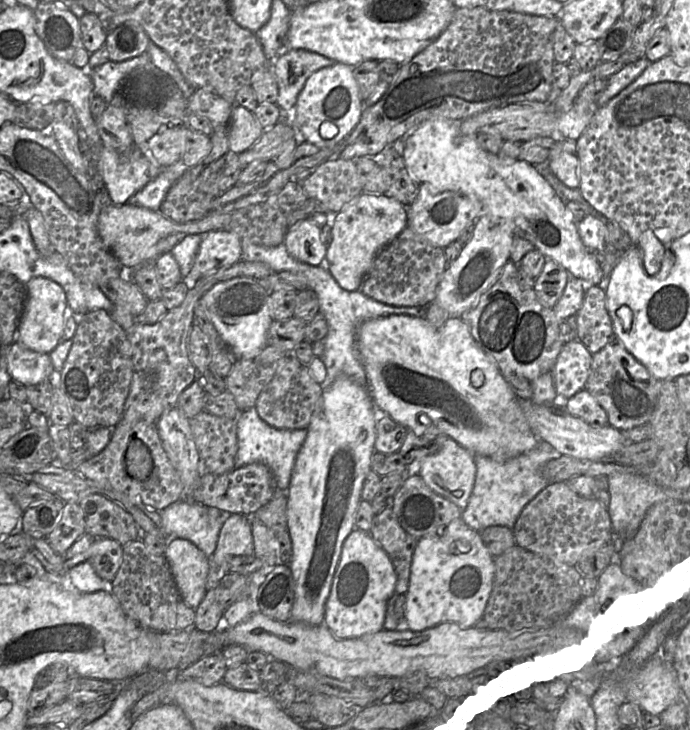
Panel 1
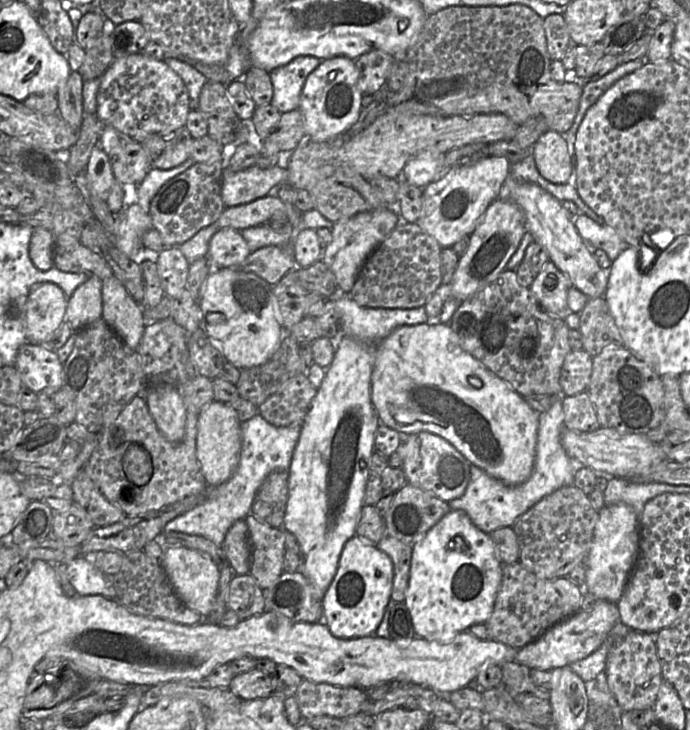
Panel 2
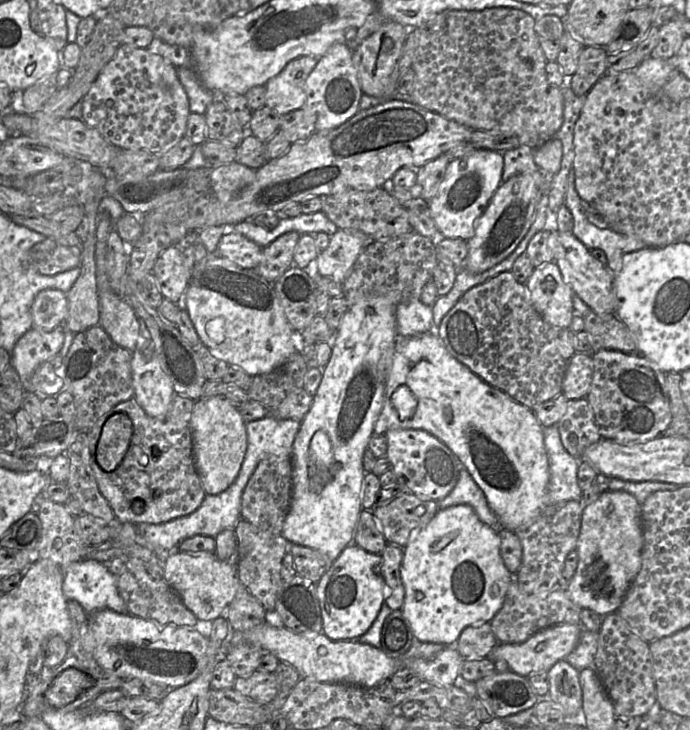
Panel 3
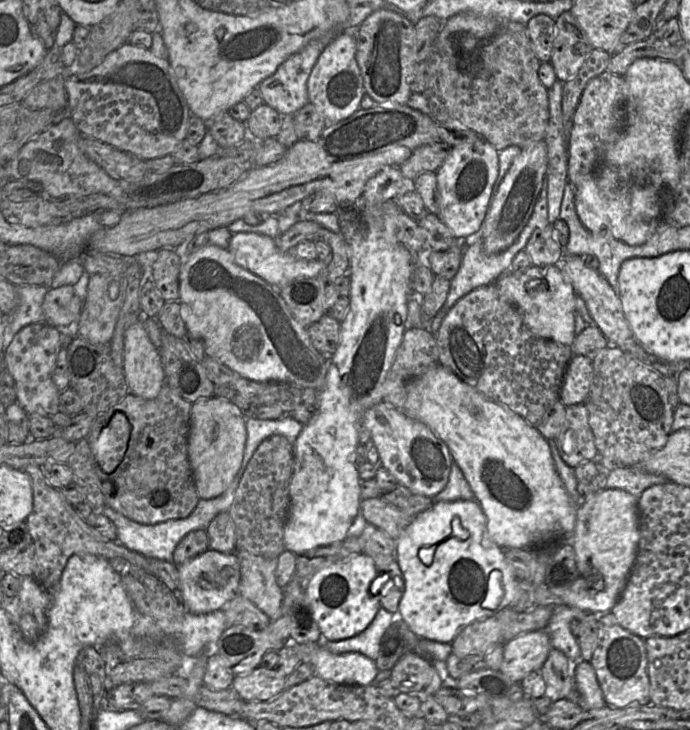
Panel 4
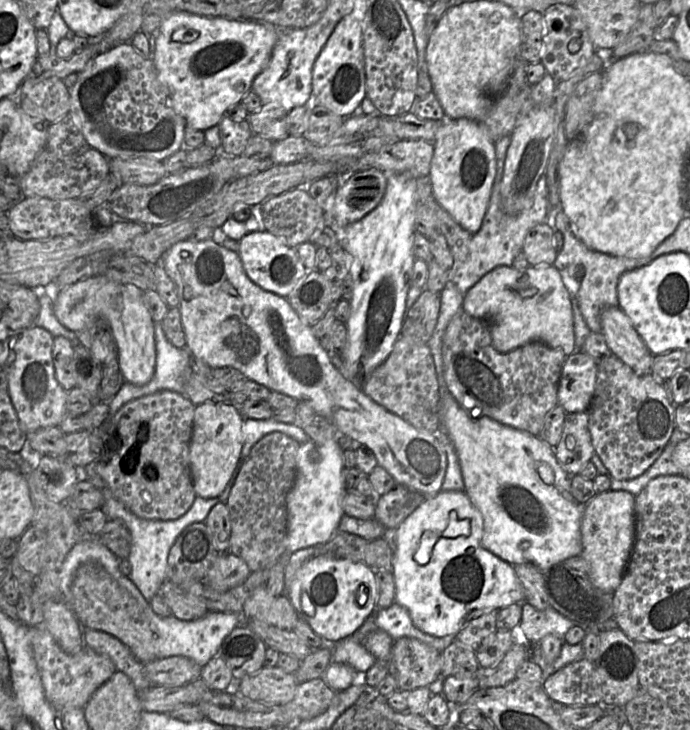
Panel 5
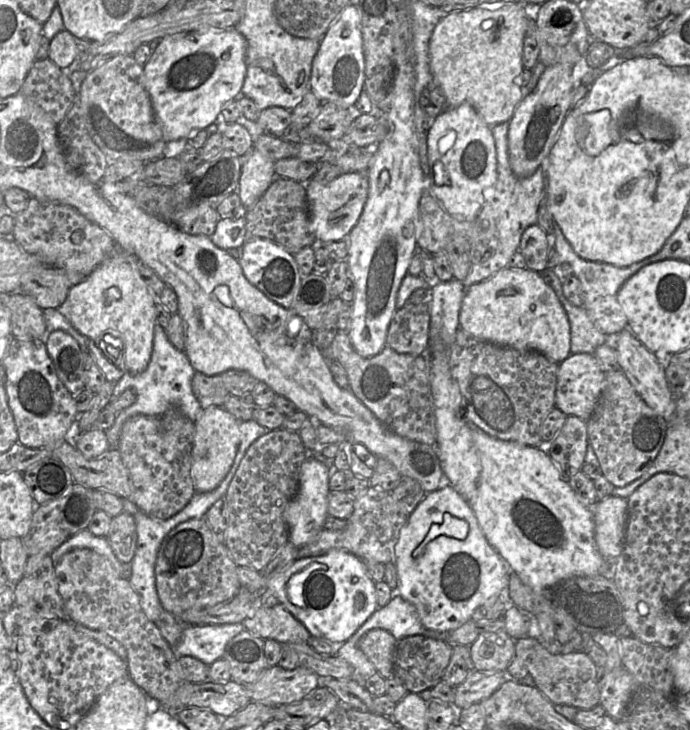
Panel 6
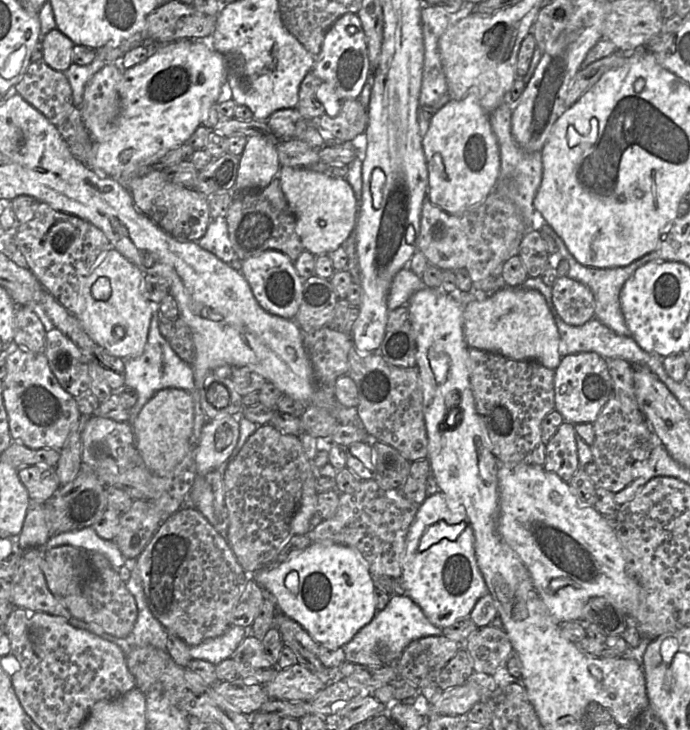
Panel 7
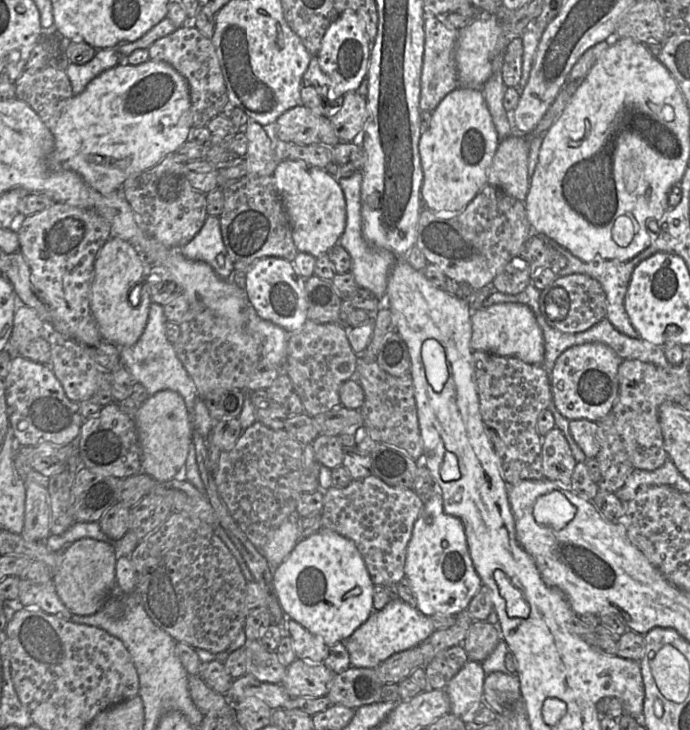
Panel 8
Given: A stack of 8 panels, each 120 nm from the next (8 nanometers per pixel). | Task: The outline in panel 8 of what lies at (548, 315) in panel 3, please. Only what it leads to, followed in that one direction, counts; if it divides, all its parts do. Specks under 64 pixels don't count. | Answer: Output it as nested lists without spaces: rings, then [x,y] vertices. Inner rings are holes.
[[[506,302],[473,310],[471,325],[470,346],[472,350],[516,357],[526,363],[542,366],[545,353],[543,332],[527,305]]]

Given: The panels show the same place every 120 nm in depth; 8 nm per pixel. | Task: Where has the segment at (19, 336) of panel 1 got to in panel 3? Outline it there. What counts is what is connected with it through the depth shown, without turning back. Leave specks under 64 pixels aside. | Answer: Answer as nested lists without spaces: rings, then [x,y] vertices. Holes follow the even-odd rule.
[[[59,289],[41,290],[34,298],[31,306],[33,327],[43,331],[51,331],[64,325],[68,314],[67,294]]]

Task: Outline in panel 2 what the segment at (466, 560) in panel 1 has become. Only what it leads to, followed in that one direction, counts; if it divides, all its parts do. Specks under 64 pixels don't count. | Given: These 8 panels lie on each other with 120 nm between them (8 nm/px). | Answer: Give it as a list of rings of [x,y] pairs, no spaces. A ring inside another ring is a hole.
[[[451,510],[412,545],[408,587],[404,603],[410,613],[415,637],[449,644],[472,625],[485,624],[492,614],[502,581],[503,563],[490,535],[478,529],[463,510]]]

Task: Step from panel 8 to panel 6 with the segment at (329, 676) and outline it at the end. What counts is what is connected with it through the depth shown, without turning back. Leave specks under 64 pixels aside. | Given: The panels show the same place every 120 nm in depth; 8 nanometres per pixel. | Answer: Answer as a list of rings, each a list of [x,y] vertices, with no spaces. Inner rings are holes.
[[[277,665],[267,668],[261,677],[249,686],[249,690],[252,701],[279,706],[301,701],[319,685],[321,679],[308,668],[298,666],[293,670],[286,670]]]

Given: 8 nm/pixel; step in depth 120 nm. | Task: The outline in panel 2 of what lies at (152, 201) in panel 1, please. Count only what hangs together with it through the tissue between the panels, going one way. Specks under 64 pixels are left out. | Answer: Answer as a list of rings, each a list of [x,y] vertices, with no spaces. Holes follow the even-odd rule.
[[[190,157],[177,167],[169,170],[151,168],[143,181],[137,185],[138,204],[148,209],[155,194],[171,179],[183,173],[196,162]]]

